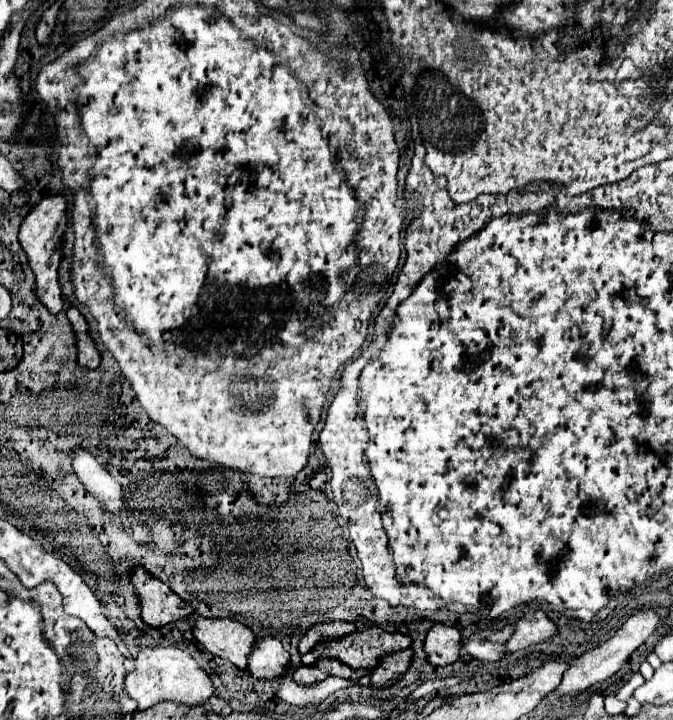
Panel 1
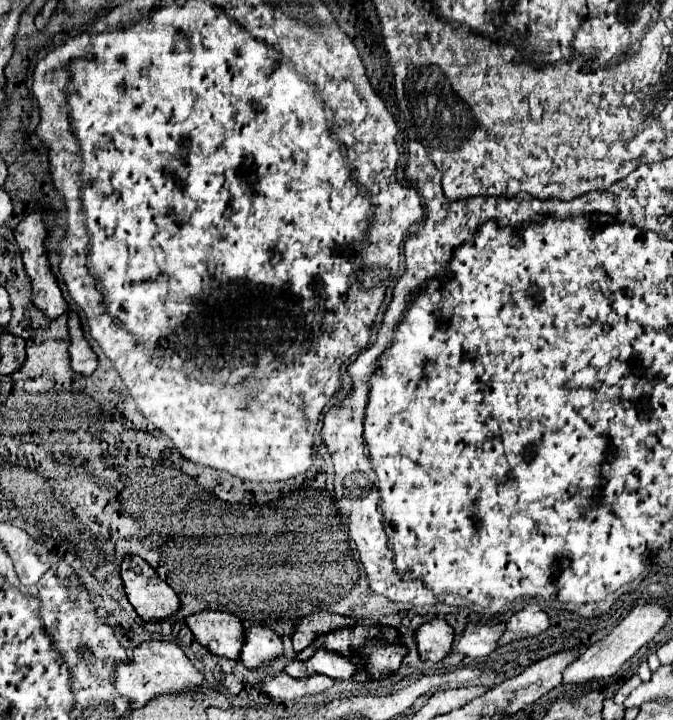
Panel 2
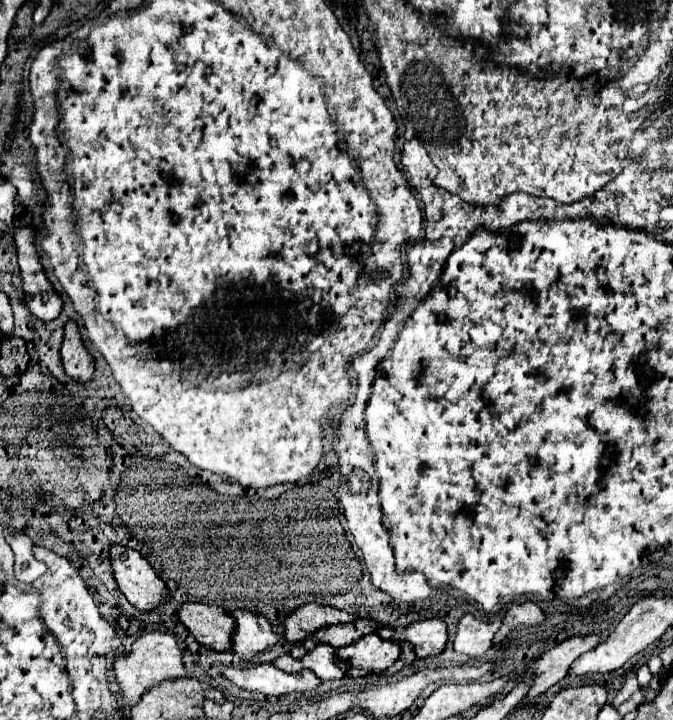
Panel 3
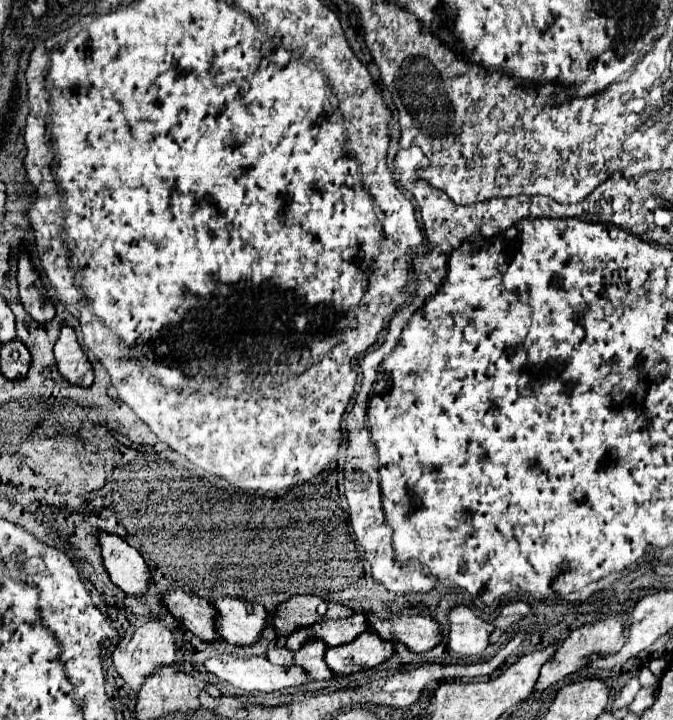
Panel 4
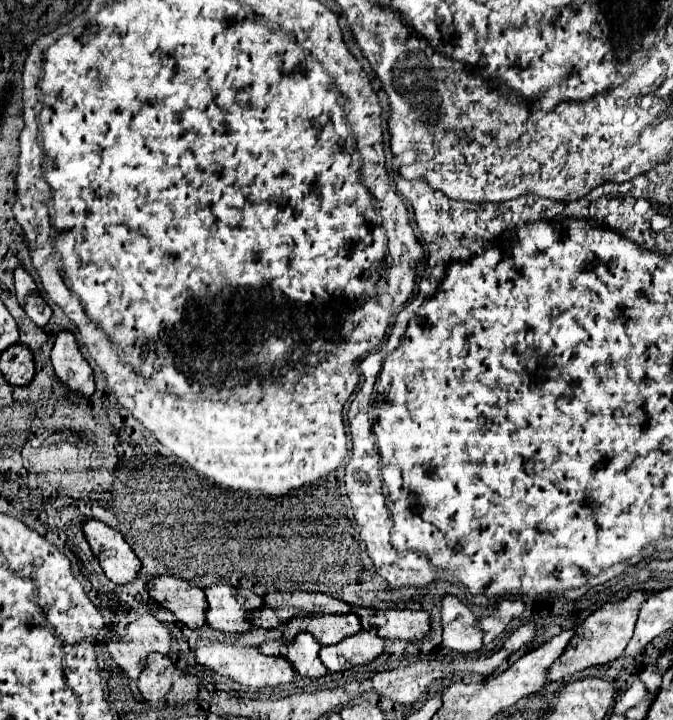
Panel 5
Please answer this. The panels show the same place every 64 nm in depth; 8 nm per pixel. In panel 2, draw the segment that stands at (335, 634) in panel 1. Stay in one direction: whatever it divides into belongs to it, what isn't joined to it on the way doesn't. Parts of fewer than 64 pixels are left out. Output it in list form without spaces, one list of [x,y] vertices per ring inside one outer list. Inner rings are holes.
[[[326,610],[312,612],[312,614],[308,614],[308,616],[304,616],[296,622],[296,628],[292,632],[294,650],[296,652],[304,650],[320,634],[326,634],[326,632],[332,632],[332,630],[338,630],[338,628],[352,628],[354,624],[356,624],[356,620],[350,618],[350,616],[332,614],[332,612],[326,612]]]

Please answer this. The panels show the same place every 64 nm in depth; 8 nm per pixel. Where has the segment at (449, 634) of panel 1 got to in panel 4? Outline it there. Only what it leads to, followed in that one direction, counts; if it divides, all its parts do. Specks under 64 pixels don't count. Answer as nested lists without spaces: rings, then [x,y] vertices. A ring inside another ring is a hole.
[[[368,614],[368,628],[382,640],[402,642],[414,652],[426,652],[440,642],[440,628],[430,616],[398,616],[382,620],[376,614]]]

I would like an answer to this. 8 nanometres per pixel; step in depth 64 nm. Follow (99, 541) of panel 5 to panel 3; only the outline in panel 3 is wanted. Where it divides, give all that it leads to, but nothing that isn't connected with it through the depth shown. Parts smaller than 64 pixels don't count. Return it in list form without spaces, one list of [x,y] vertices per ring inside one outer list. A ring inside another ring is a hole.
[[[114,544],[110,548],[110,566],[118,588],[138,610],[152,610],[166,600],[168,592],[164,582],[140,552]]]

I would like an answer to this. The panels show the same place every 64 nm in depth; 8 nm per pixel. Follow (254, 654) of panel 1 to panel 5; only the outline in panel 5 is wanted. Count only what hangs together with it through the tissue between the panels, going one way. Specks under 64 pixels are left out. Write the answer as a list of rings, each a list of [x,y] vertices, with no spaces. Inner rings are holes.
[[[210,584],[204,594],[208,600],[206,622],[224,632],[246,632],[252,626],[246,614],[262,606],[262,598],[248,588]]]

